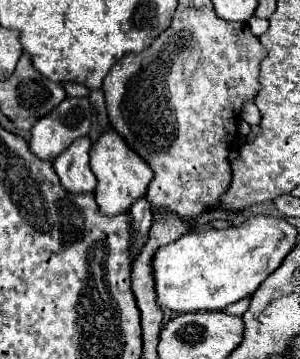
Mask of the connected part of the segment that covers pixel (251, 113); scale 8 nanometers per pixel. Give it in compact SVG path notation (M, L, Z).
M249 100L249 104L243 108L243 114L241 118L249 124L249 126L259 126L259 120L261 120L261 114L259 114L259 108L255 106L253 100Z

